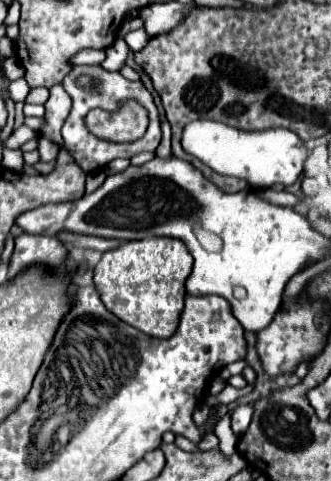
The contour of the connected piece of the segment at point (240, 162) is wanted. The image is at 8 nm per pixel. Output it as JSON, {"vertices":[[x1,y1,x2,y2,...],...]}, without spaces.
{"vertices":[[195,120,187,124,181,137,183,149,197,156,205,166,221,176,233,176,245,180,253,190,271,188,273,184,291,186,303,172,307,150,303,140,287,128,267,130,239,130,223,122]]}

